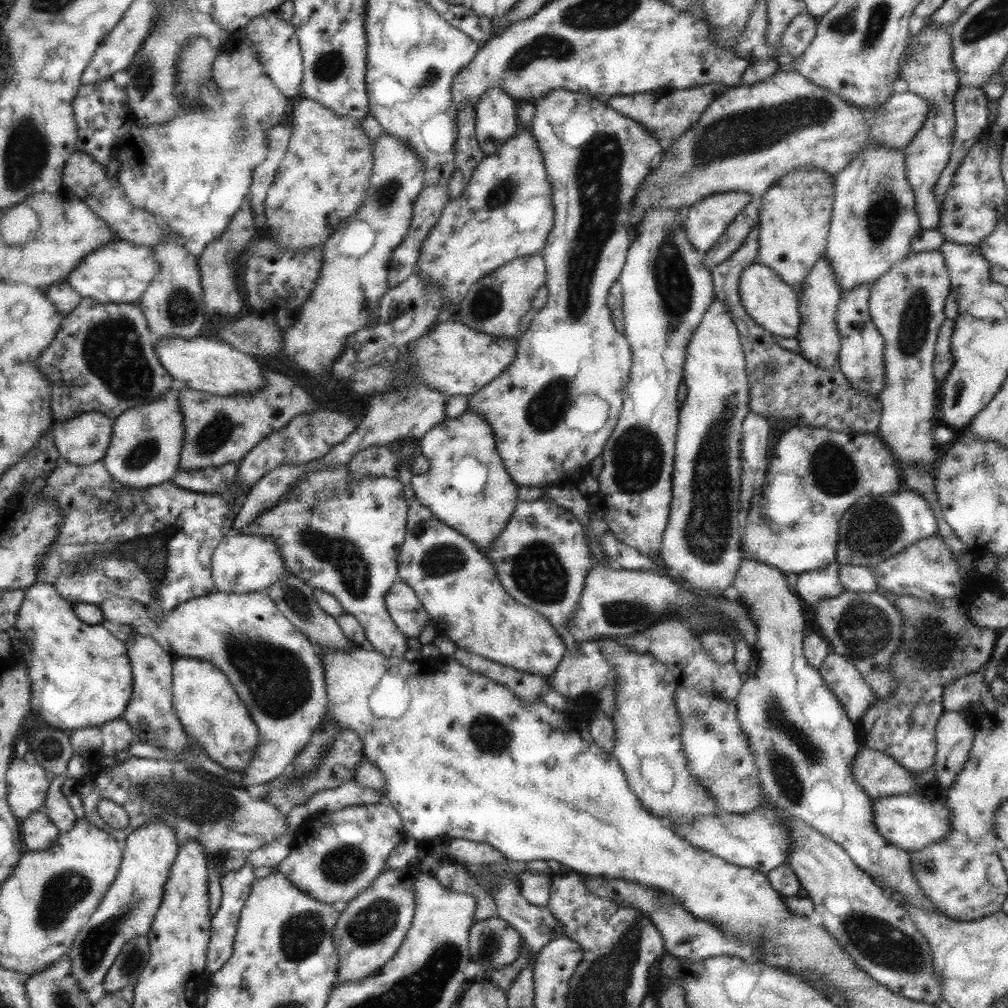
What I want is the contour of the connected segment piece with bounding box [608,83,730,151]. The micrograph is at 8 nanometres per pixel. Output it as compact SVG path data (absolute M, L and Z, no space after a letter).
M710 83L685 89L670 87L666 90L658 89L657 91L610 96L608 106L624 116L631 117L632 120L640 121L640 124L643 124L644 128L647 128L652 136L659 140L661 147L666 151L674 140L697 123L706 107L724 94L728 87L730 86L722 83Z

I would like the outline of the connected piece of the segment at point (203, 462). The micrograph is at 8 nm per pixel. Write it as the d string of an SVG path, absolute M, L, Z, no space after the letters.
M263 369L265 386L254 394L218 396L179 386L180 412L185 428L180 468L198 470L240 461L270 433L288 425L296 415L321 411L318 397L304 391L289 377Z

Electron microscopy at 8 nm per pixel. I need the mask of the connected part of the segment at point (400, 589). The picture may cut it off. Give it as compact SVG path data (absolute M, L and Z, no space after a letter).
M400 578L386 593L385 603L394 624L407 638L418 638L428 624L429 614L416 593Z

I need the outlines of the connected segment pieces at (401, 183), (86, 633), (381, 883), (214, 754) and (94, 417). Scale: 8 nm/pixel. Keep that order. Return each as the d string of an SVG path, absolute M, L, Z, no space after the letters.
M386 133L378 136L372 143L373 167L369 178L367 196L365 196L364 203L360 205L360 209L350 216L350 220L362 220L362 222L370 224L370 228L374 230L372 248L362 258L342 258L344 254L340 254L336 250L336 240L334 240L334 236L330 235L324 245L321 246L323 264L314 290L297 312L284 318L282 351L286 354L286 358L292 360L306 374L314 376L318 382L320 382L320 378L324 382L330 380L331 366L339 358L339 354L346 350L348 336L354 336L354 333L364 332L366 327L372 327L373 314L377 312L382 304L384 293L392 288L388 284L387 262L391 259L392 252L402 244L404 236L410 230L416 199L424 186L425 166L422 162L418 164L417 154L410 147L407 147L407 144Z
M36 581L32 586L29 586L25 590L25 595L21 604L21 607L17 612L16 624L12 630L13 642L12 648L15 652L17 661L23 662L27 668L27 675L32 682L32 712L35 710L38 712L40 718L44 719L48 724L54 726L58 731L72 732L74 730L83 727L98 727L109 721L120 718L126 710L126 706L131 703L132 692L134 692L134 682L131 673L131 664L127 655L125 647L125 641L118 640L110 631L102 626L102 624L91 625L86 624L82 620L79 620L74 613L74 607L71 602L68 602L60 593L56 590L56 587L52 583L38 582Z
M415 865L406 869L384 870L368 888L340 907L341 913L333 930L334 944L340 950L335 986L349 980L366 978L392 960L412 926L415 913L413 884L416 875L420 874L421 870Z
M182 656L173 663L172 707L184 732L220 766L243 772L258 751L259 732L228 677L211 662Z
M90 411L70 420L54 421L49 430L61 458L86 466L104 458L114 421L102 412Z

